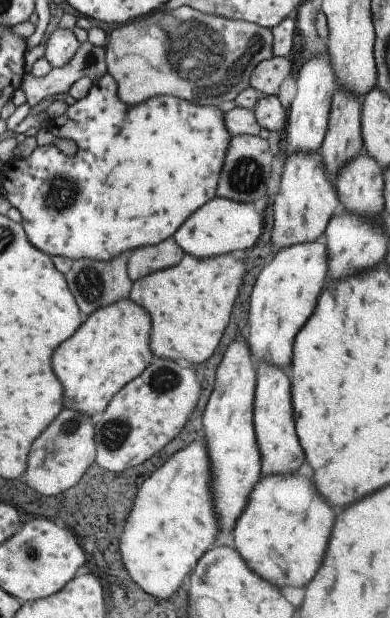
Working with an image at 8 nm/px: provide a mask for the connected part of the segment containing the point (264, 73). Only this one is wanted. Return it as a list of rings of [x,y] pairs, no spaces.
[[[280,56],[258,62],[249,77],[249,86],[260,95],[276,96],[280,83],[287,77],[294,77],[290,71],[290,61]]]

